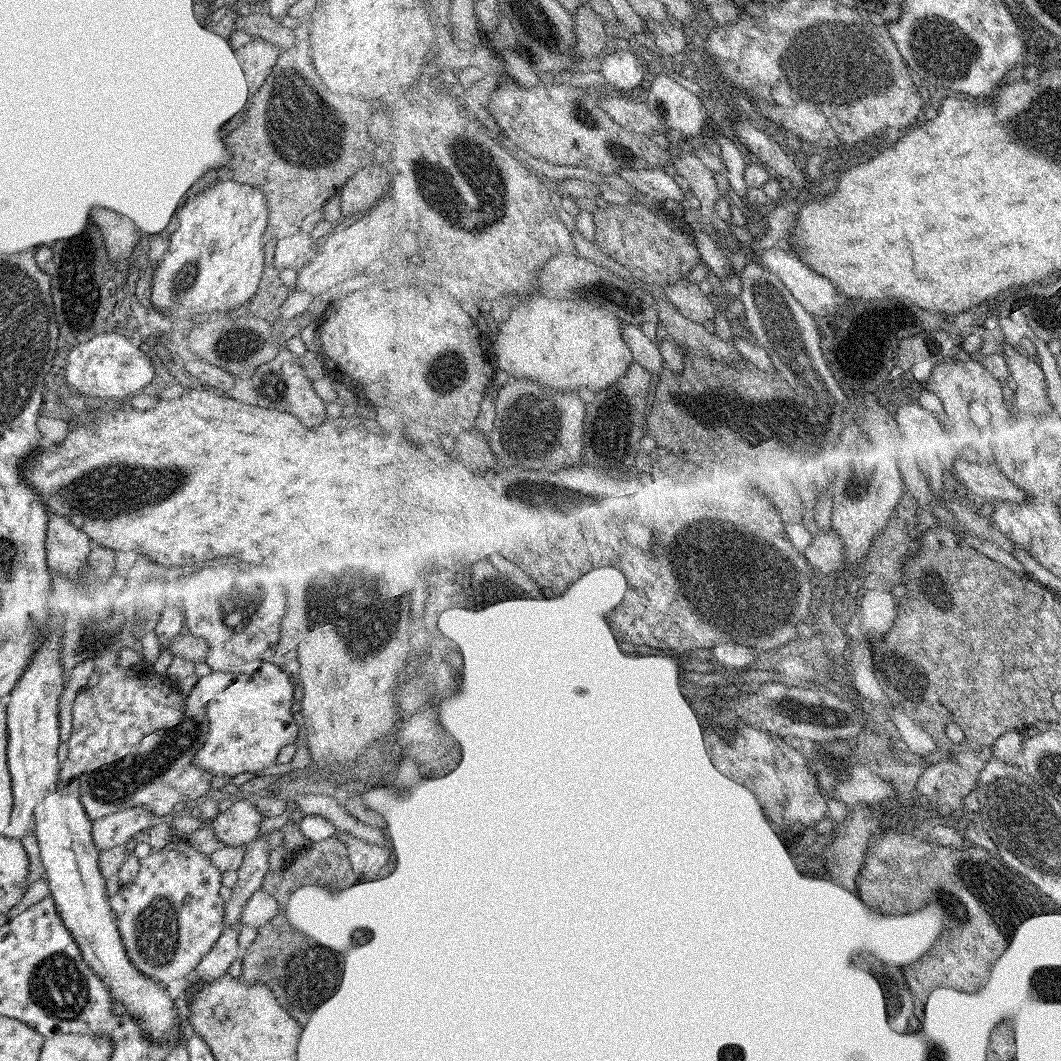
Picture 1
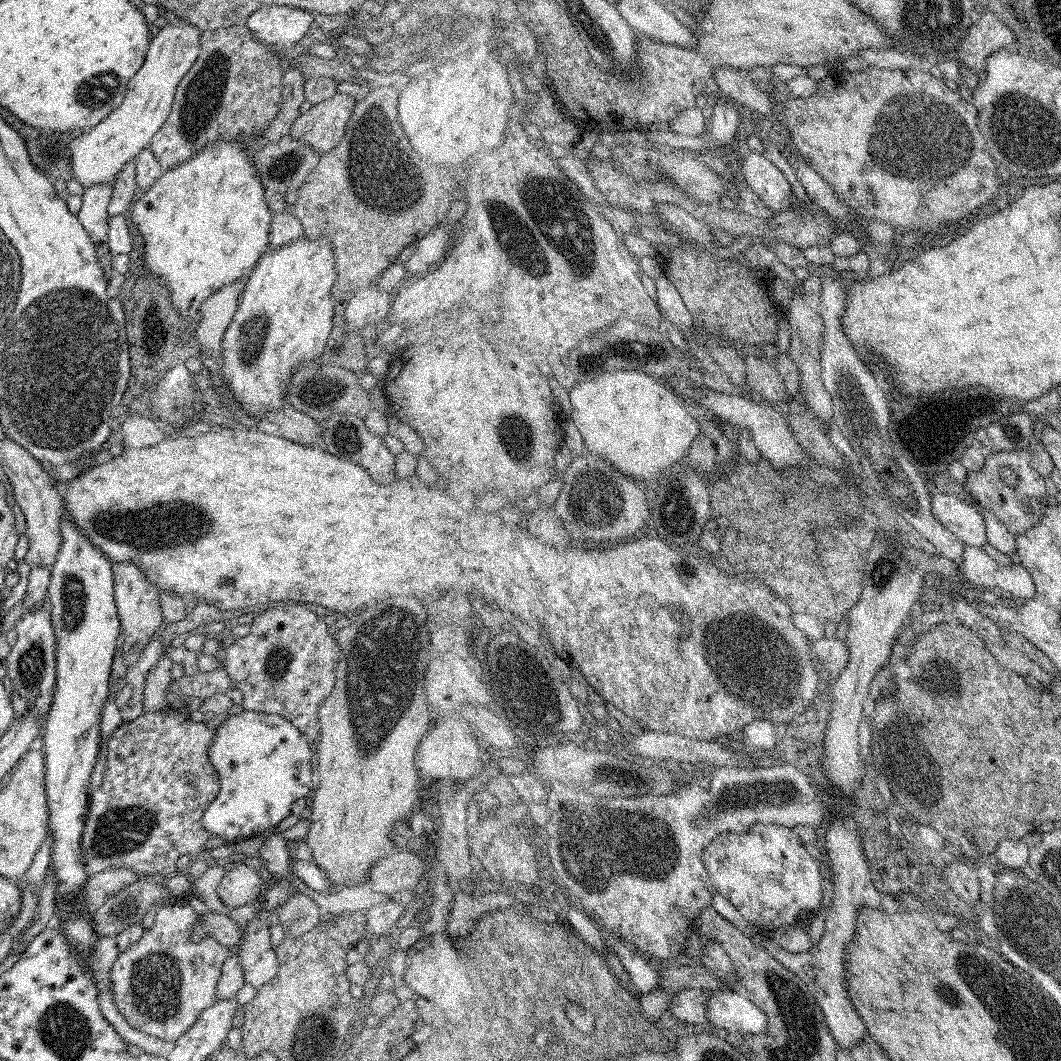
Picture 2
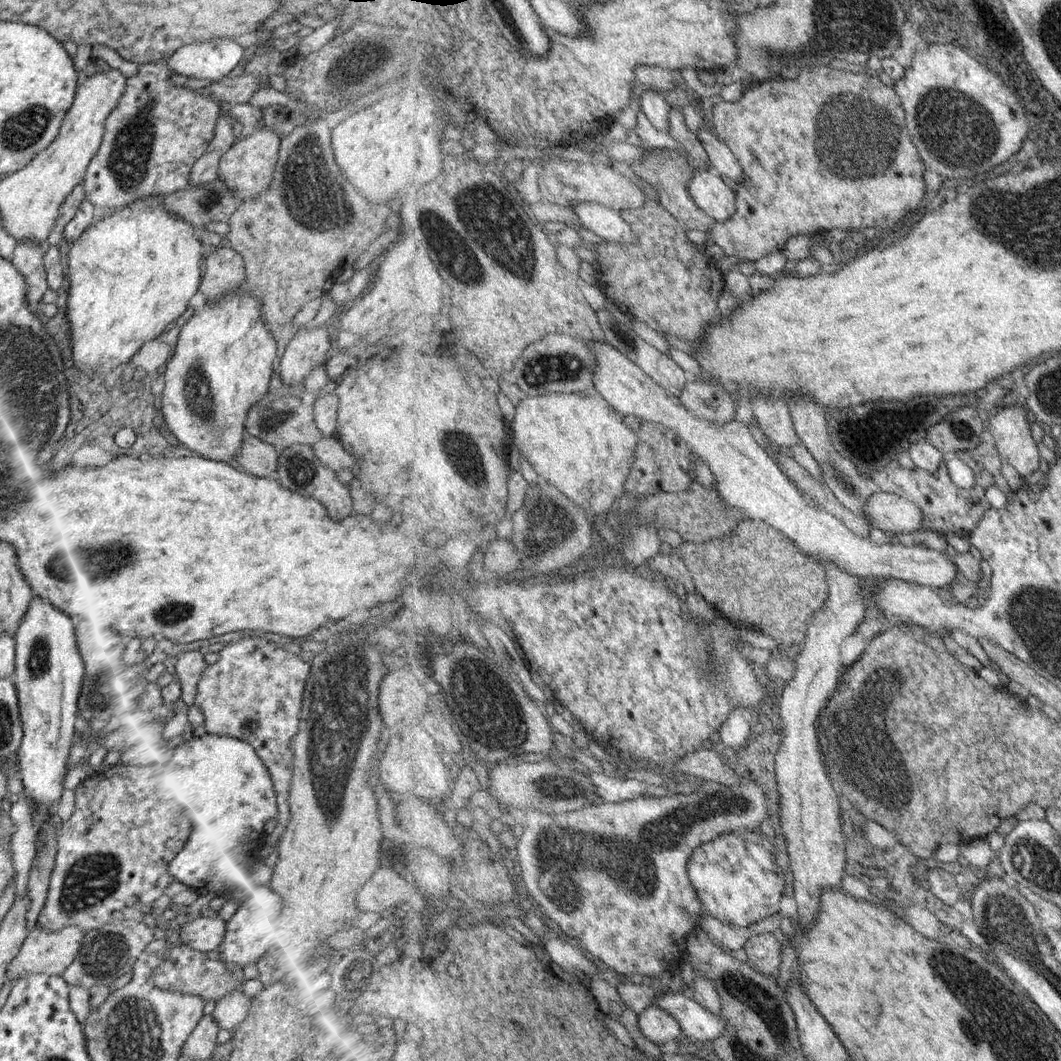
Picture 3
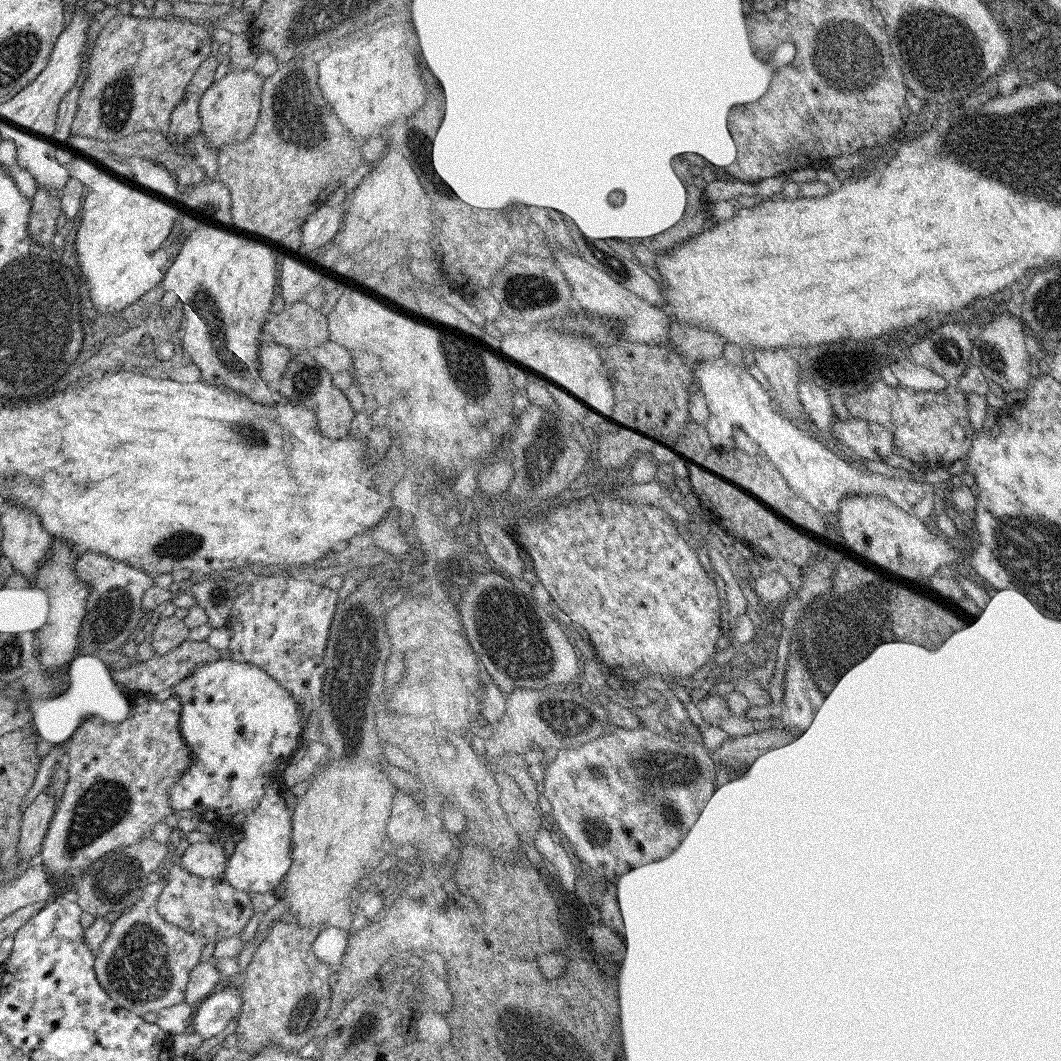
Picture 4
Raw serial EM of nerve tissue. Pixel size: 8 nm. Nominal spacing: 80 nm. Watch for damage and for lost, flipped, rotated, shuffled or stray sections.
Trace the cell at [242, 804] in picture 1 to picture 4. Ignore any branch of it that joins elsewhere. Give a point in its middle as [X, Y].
[207, 860]

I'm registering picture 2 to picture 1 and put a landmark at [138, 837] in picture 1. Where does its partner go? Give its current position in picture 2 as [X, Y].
[143, 886]

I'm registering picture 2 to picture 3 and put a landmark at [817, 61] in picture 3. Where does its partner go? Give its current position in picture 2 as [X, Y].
[888, 62]

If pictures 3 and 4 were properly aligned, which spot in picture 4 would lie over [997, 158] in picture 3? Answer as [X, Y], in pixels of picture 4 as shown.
[985, 73]

